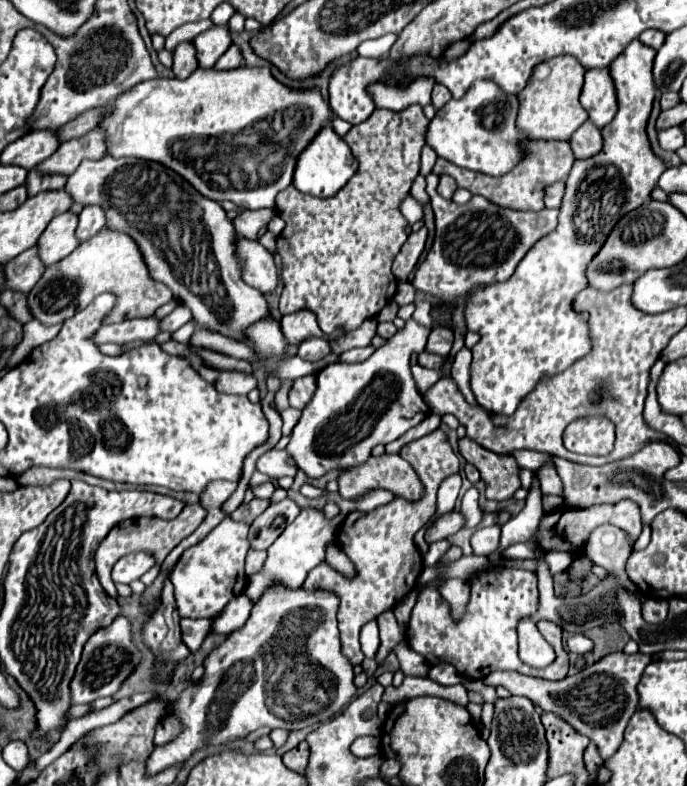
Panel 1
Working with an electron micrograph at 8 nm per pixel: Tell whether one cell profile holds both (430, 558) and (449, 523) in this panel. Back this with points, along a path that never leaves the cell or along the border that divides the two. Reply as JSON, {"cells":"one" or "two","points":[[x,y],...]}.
{"cells":"two","points":[[430,543],[434,543],[443,539],[450,539]]}

